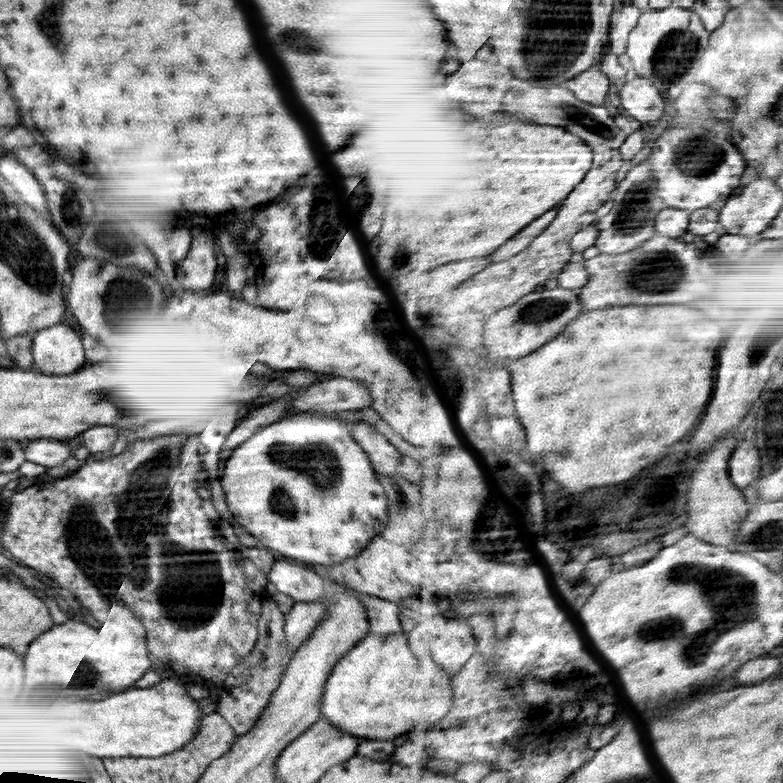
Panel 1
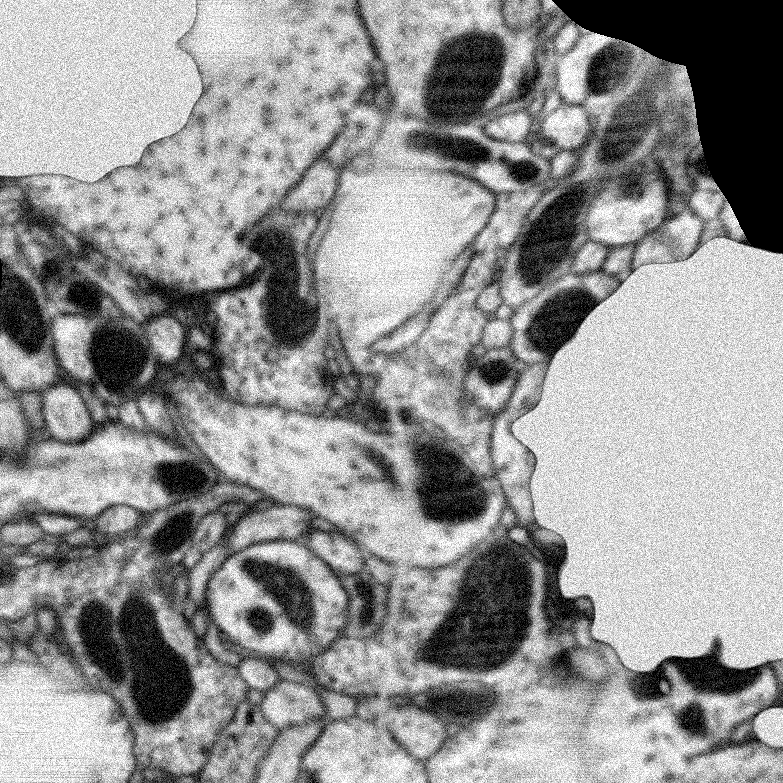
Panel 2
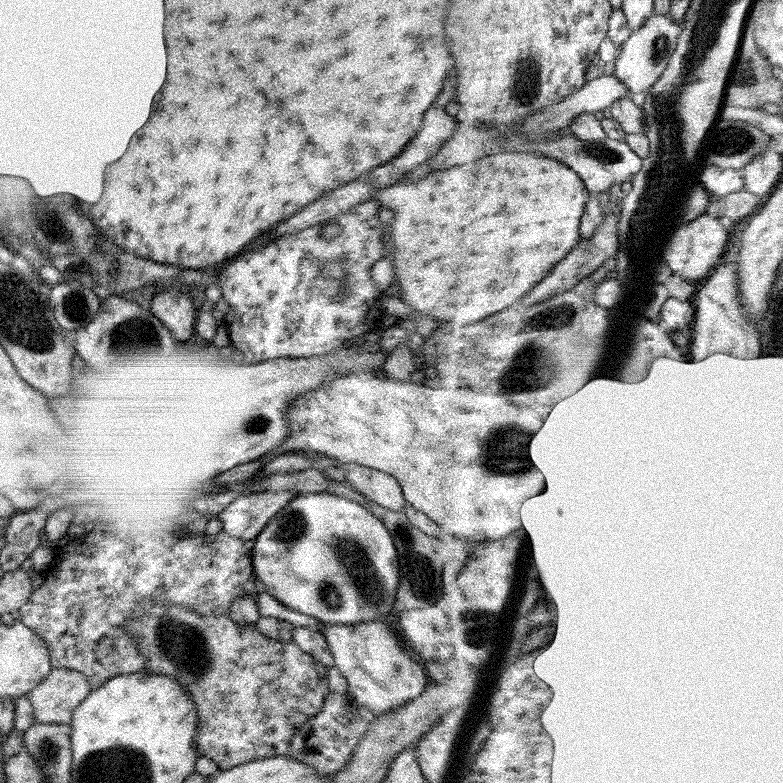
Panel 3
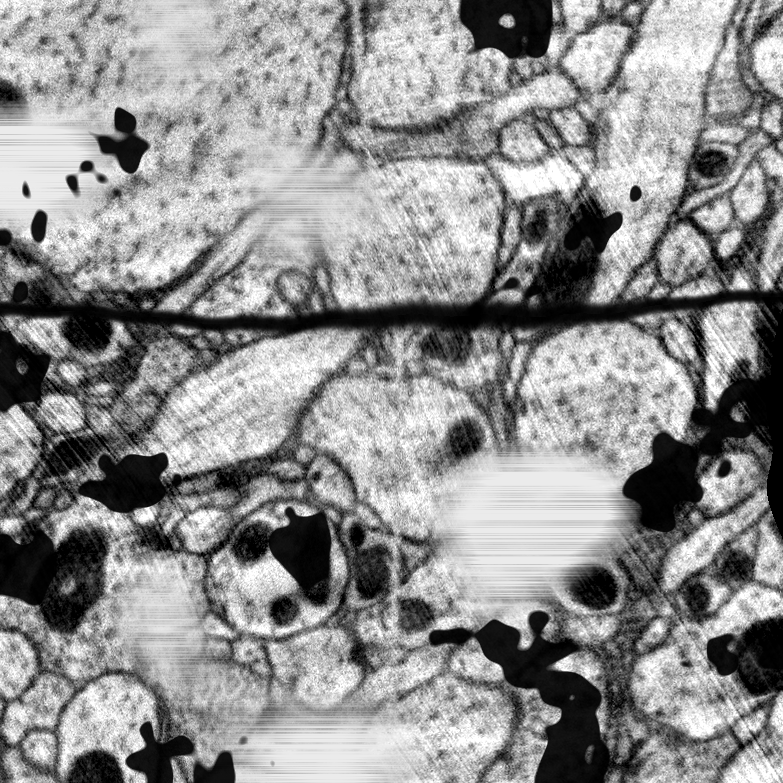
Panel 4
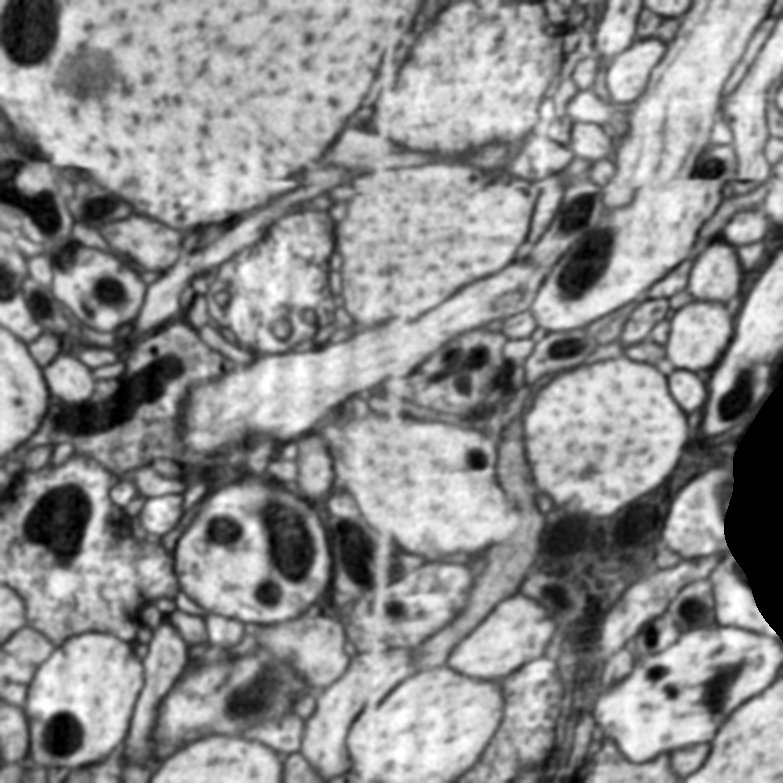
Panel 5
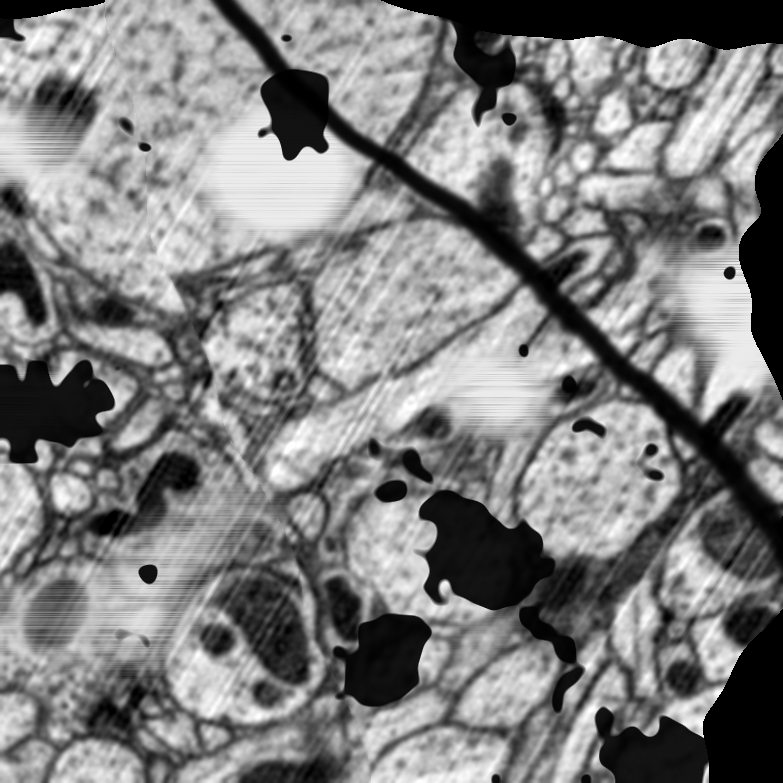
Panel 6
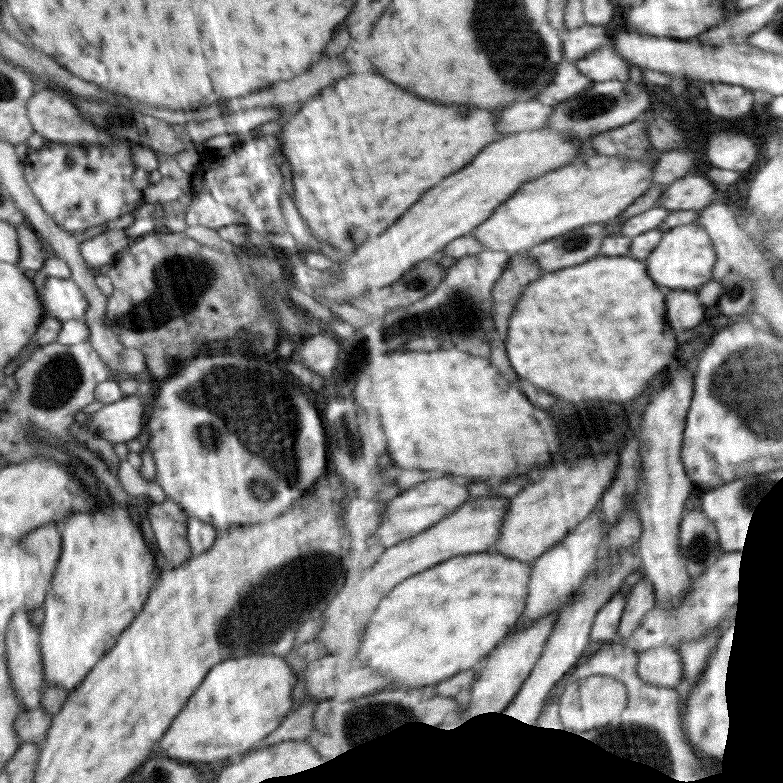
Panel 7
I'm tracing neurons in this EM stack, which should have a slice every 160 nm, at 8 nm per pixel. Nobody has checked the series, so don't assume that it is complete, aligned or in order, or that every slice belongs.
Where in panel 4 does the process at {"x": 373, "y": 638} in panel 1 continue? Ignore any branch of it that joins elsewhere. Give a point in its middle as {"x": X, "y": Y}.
{"x": 433, "y": 745}

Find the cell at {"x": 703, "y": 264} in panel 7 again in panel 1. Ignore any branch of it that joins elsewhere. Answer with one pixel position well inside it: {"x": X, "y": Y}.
{"x": 751, "y": 212}

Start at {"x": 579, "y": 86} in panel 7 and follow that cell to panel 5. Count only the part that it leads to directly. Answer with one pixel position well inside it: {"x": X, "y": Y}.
{"x": 542, "y": 157}

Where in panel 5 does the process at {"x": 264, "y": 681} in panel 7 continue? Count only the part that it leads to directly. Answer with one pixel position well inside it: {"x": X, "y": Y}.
{"x": 215, "y": 781}

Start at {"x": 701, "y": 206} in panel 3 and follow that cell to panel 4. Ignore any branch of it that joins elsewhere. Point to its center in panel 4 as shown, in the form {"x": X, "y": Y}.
{"x": 683, "y": 257}

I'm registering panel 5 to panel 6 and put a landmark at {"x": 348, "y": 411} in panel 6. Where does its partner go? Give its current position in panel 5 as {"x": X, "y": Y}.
{"x": 365, "y": 350}

